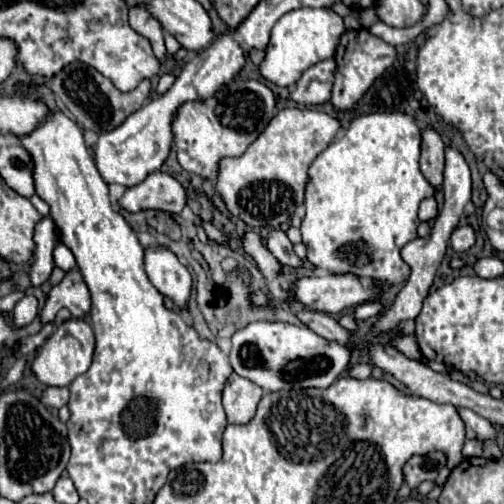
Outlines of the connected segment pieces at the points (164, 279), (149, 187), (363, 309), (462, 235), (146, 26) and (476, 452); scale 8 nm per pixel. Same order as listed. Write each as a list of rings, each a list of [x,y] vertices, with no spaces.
[[[148,246],[144,250],[144,270],[150,282],[168,298],[174,300],[176,308],[186,306],[190,298],[192,278],[184,264],[178,262],[176,254],[168,246]]]
[[[154,172],[144,182],[128,188],[118,200],[118,206],[122,206],[126,212],[162,210],[178,214],[186,206],[186,200],[186,190],[176,178],[164,172]]]
[[[370,300],[370,302],[364,302],[356,308],[356,320],[366,320],[366,318],[372,318],[372,316],[378,316],[380,312],[384,310],[382,302],[380,300]]]
[[[458,226],[450,236],[450,246],[456,252],[466,252],[474,244],[474,230],[470,226]]]
[[[136,4],[130,6],[130,26],[146,36],[152,45],[153,52],[160,63],[166,60],[167,51],[164,44],[164,37],[160,24],[156,22],[156,18],[148,12],[148,8],[144,4]]]
[[[466,440],[464,448],[462,448],[462,456],[464,458],[482,456],[482,450],[484,450],[484,442],[480,442],[480,440]]]

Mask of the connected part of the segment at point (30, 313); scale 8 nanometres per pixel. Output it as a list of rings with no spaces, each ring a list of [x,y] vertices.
[[[34,296],[22,298],[22,300],[14,306],[14,310],[12,310],[14,326],[16,326],[16,328],[28,326],[28,324],[34,320],[36,314],[38,314],[38,299],[34,298]]]

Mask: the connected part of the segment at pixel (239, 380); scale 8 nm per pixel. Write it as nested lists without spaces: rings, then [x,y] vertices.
[[[236,372],[228,378],[224,386],[224,410],[228,416],[228,422],[232,424],[244,424],[250,422],[250,418],[256,414],[256,406],[262,398],[262,388],[254,382],[238,376]]]

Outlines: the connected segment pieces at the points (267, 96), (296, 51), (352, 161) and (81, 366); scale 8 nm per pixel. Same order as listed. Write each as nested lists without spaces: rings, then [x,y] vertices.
[[[240,80],[224,84],[206,100],[184,102],[174,120],[172,134],[178,152],[178,162],[184,170],[208,180],[216,180],[216,166],[224,156],[240,156],[258,138],[274,116],[274,94],[260,80]]]
[[[298,8],[284,14],[272,28],[270,42],[264,52],[264,60],[260,62],[260,74],[276,84],[276,86],[290,86],[294,84],[304,70],[310,66],[328,60],[334,56],[338,46],[340,34],[344,34],[344,20],[330,8]]]
[[[404,112],[366,114],[350,122],[344,136],[332,142],[308,170],[306,182],[306,216],[302,218],[302,244],[308,250],[308,260],[316,268],[330,270],[332,274],[356,274],[380,284],[402,284],[408,280],[408,264],[402,260],[400,250],[416,238],[418,204],[434,196],[432,184],[418,168],[420,158],[420,128],[416,120]]]
[[[70,318],[58,326],[58,330],[44,342],[40,354],[32,362],[32,370],[42,384],[48,386],[68,386],[76,376],[84,374],[92,364],[94,352],[94,332],[82,318]]]

